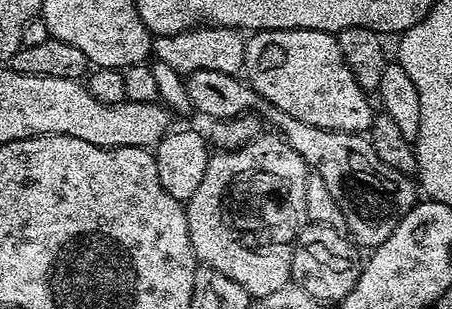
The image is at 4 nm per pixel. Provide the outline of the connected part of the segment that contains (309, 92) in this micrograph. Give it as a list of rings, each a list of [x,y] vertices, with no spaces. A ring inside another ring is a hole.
[[[261,29],[253,32],[247,38],[244,46],[244,67],[242,73],[257,95],[265,97],[274,107],[286,111],[286,115],[294,115],[294,119],[298,119],[302,123],[310,123],[310,127],[322,127],[332,133],[359,133],[364,135],[367,134],[368,128],[372,126],[374,105],[372,109],[371,103],[368,102],[371,101],[369,94],[365,93],[362,87],[358,87],[358,79],[354,79],[354,75],[350,71],[350,67],[346,63],[346,59],[342,55],[342,51],[338,47],[338,43],[333,34],[323,33],[317,29]]]

